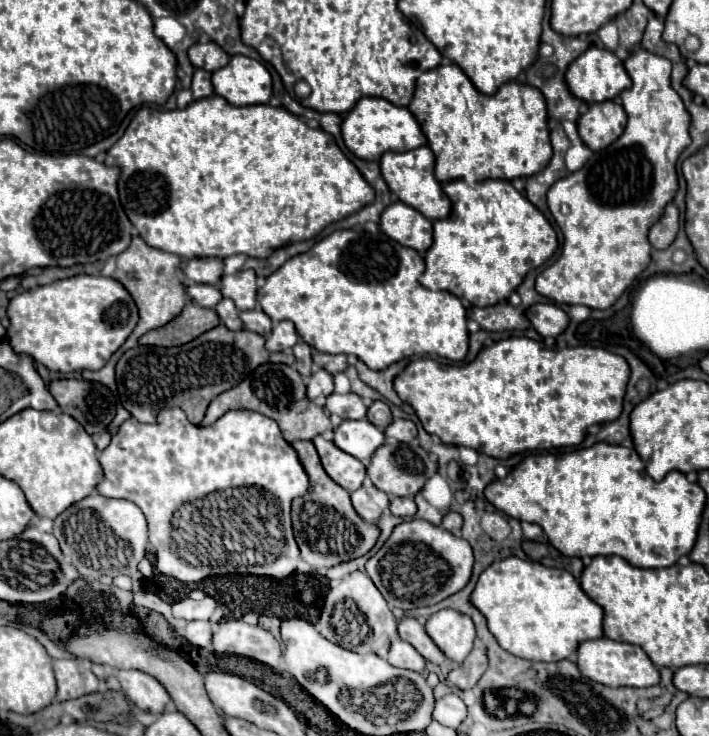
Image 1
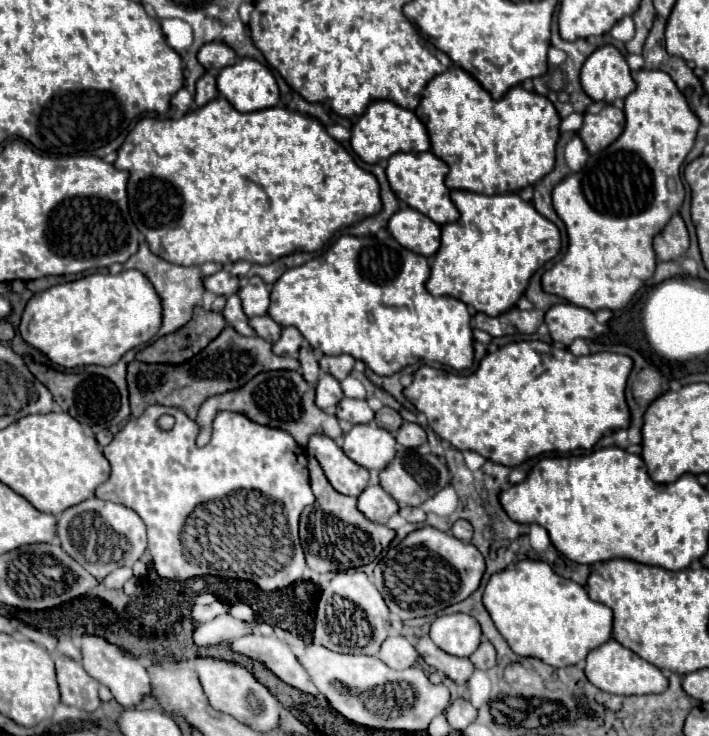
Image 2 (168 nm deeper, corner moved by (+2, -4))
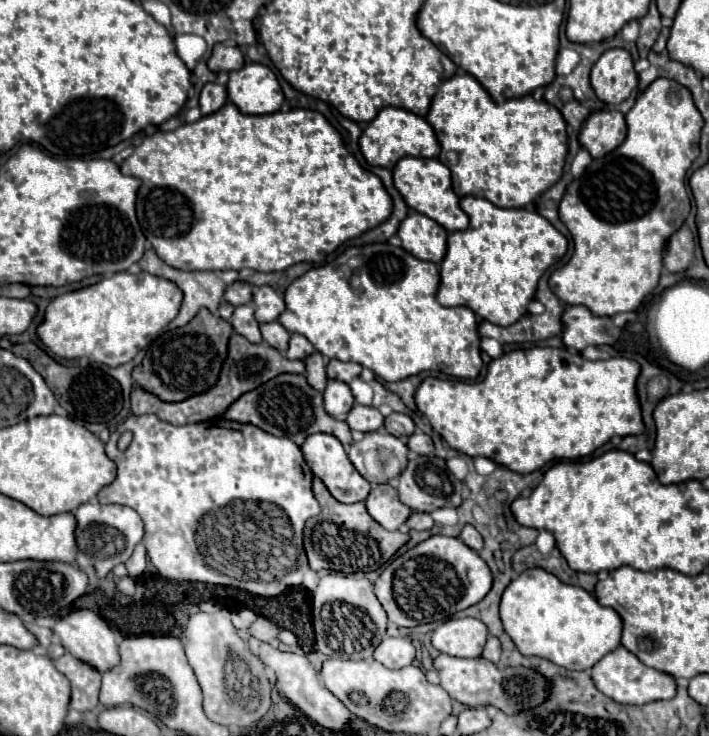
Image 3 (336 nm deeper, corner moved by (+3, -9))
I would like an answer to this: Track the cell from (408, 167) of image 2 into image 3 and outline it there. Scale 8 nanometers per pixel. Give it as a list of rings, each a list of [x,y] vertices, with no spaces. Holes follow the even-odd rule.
[[[403,157],[395,169],[393,169],[393,181],[399,193],[403,193],[403,199],[407,205],[433,221],[439,221],[447,231],[459,231],[467,229],[469,217],[467,213],[459,207],[459,197],[451,189],[451,171],[447,165],[443,165],[439,159],[423,159],[423,157]]]

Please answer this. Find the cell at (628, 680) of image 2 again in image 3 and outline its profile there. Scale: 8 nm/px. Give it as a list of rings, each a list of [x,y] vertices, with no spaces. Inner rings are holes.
[[[617,647],[615,651],[607,653],[593,669],[591,677],[595,681],[595,687],[605,693],[607,697],[615,699],[623,705],[645,705],[659,699],[673,699],[677,693],[677,683],[669,673],[661,673],[657,669],[651,669],[643,665],[631,651],[625,647]]]

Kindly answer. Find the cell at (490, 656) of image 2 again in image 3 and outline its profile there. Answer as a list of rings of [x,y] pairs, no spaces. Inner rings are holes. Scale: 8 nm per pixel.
[[[489,635],[489,639],[487,639],[487,643],[485,643],[485,649],[483,649],[483,655],[481,655],[481,657],[489,659],[489,661],[493,661],[493,663],[499,663],[499,657],[501,657],[501,641],[499,641],[497,637]]]

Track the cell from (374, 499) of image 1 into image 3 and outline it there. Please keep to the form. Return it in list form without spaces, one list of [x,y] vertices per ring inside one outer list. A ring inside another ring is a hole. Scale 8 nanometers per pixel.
[[[375,485],[367,497],[369,515],[387,531],[397,531],[411,515],[411,509],[399,501],[391,485]]]

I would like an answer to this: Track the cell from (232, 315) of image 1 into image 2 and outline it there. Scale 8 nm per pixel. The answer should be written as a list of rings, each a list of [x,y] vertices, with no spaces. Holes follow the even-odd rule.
[[[236,294],[228,296],[226,306],[224,306],[224,310],[222,310],[222,316],[224,316],[224,320],[226,320],[238,334],[242,334],[242,336],[254,336],[252,328],[248,326],[248,318],[246,318],[244,312],[242,312],[240,298],[238,298]]]

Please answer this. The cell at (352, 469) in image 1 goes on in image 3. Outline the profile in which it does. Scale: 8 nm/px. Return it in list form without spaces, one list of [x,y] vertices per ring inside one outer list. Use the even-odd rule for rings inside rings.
[[[315,433],[315,435],[309,435],[307,441],[303,443],[301,447],[303,451],[303,457],[307,461],[307,465],[311,467],[313,475],[319,477],[325,487],[329,489],[329,493],[341,501],[341,503],[357,503],[357,501],[365,501],[367,495],[369,495],[369,483],[361,477],[361,473],[353,467],[353,463],[349,461],[343,445],[339,443],[337,437],[333,435],[327,435],[327,433]]]

